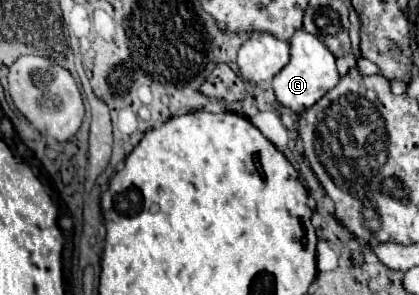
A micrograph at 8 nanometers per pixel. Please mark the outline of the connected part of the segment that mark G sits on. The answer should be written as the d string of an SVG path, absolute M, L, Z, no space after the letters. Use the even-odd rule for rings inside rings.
M296 30L294 36L290 38L290 62L274 76L272 88L282 106L288 106L294 112L304 112L314 102L318 102L330 88L334 88L338 80L340 76L336 70L336 58L326 48L326 44L314 34Z

